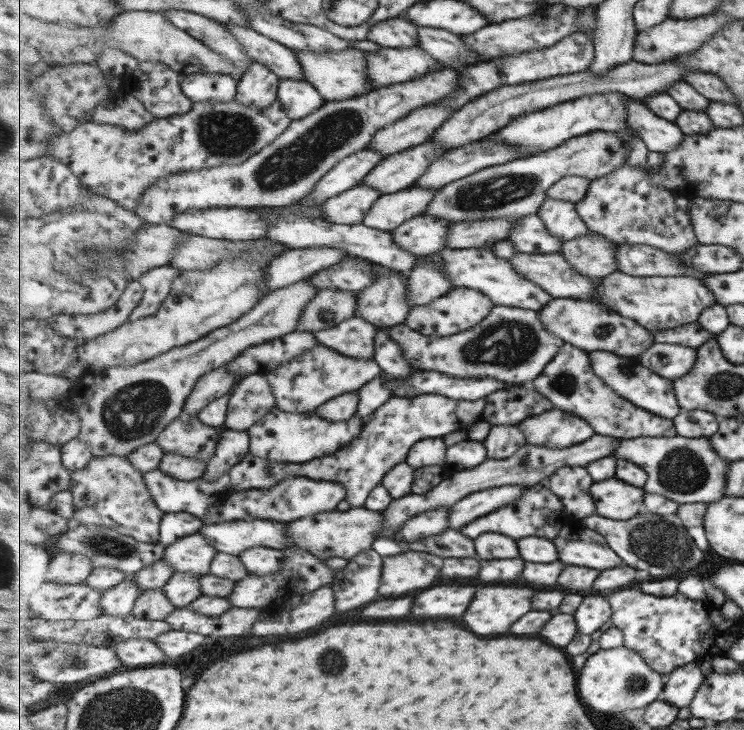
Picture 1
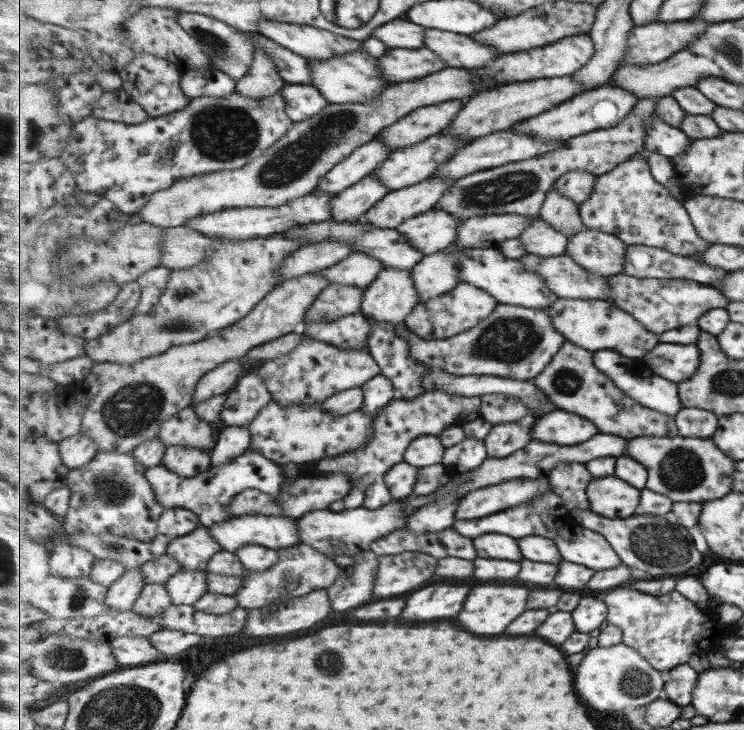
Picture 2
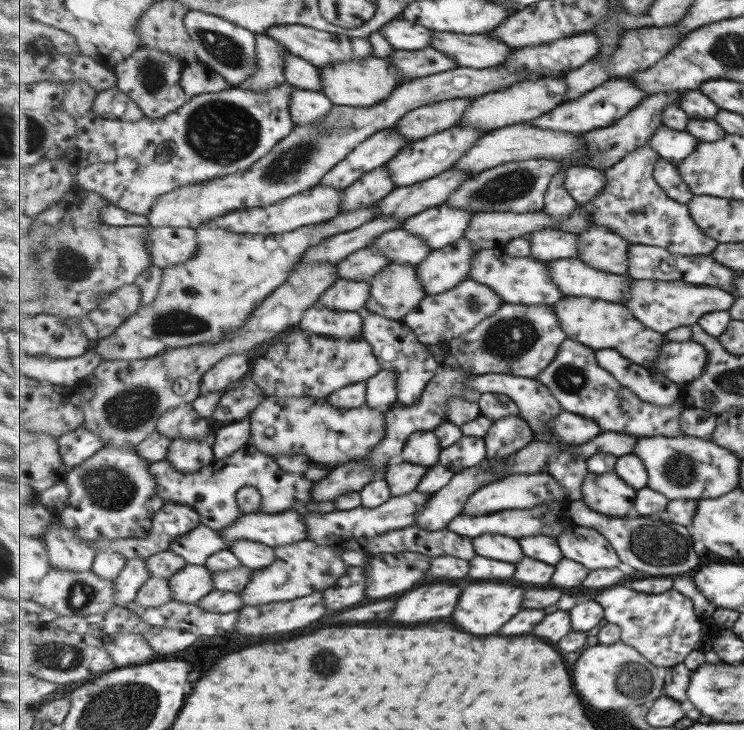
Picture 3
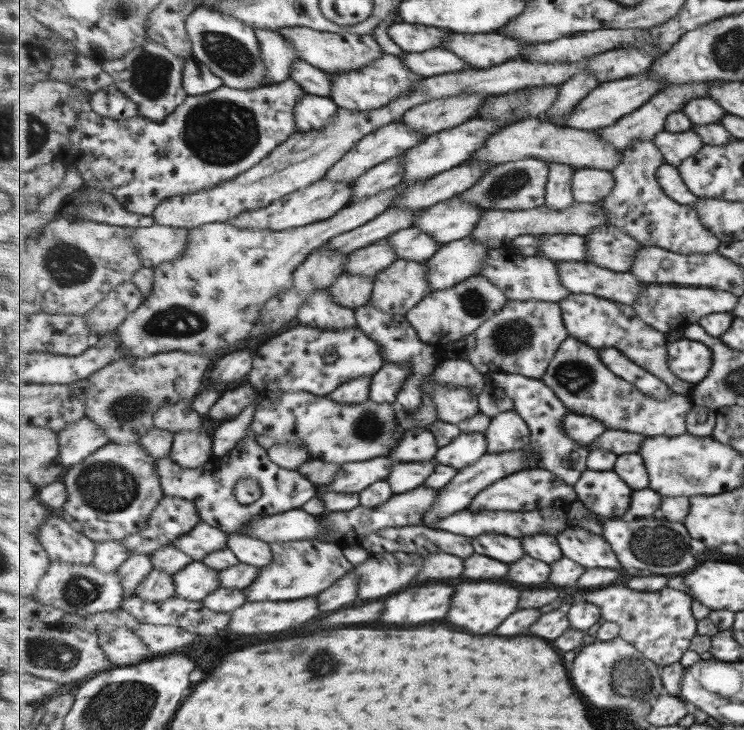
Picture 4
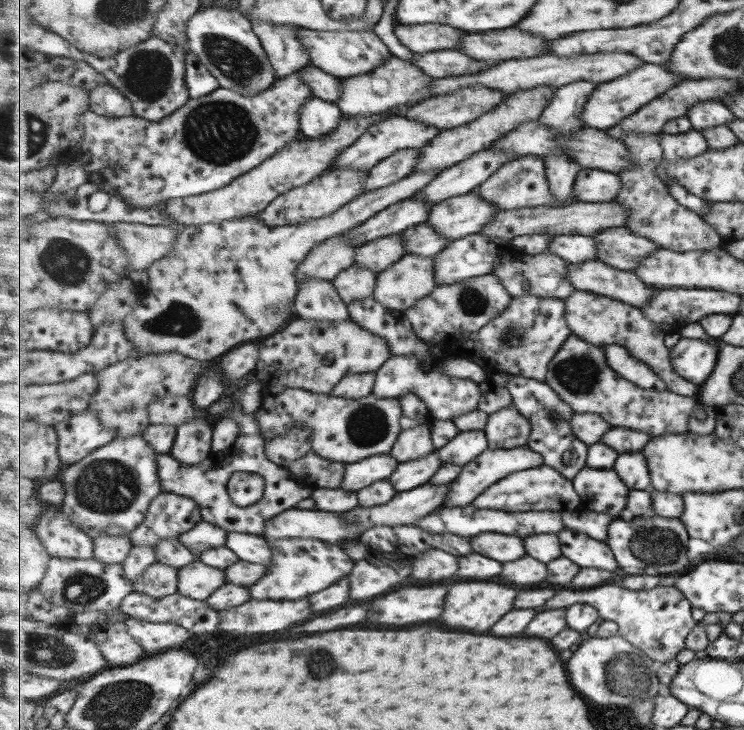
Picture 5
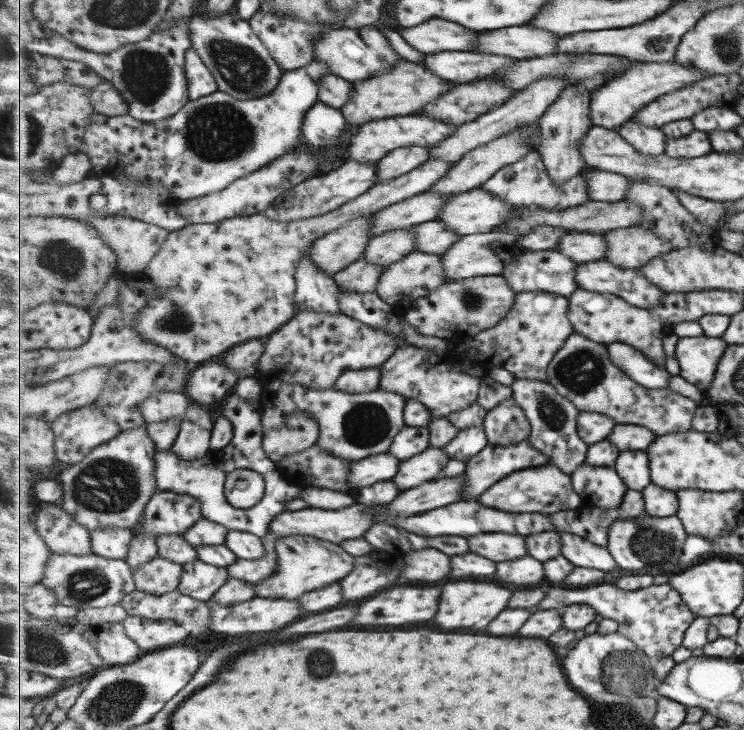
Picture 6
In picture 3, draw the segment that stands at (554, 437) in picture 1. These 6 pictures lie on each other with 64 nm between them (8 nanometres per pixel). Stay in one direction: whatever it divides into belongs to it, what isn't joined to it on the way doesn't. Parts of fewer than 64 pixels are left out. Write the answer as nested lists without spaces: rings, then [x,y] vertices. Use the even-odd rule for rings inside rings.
[[[565,410],[549,422],[549,428],[553,428],[553,435],[559,436],[569,444],[591,442],[603,432],[597,421]]]

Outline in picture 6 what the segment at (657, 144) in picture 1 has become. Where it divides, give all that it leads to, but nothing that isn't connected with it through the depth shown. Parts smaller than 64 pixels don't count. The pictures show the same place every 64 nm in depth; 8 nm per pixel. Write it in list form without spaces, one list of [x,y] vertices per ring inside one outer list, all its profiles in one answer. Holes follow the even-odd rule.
[[[694,131],[681,139],[669,139],[666,154],[678,159],[694,159],[700,156],[711,155],[715,149],[707,132]]]

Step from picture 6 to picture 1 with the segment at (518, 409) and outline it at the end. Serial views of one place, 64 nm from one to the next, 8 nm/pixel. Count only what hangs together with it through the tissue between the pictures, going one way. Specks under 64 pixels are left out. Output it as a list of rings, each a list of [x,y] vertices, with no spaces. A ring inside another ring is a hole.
[[[493,426],[489,438],[485,440],[489,458],[509,458],[525,444],[527,436],[519,426]]]

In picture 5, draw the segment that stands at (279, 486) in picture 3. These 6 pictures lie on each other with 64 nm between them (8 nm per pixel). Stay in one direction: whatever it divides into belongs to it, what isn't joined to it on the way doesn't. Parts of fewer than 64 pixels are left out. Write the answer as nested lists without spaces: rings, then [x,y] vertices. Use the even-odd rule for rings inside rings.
[[[237,403],[231,409],[229,416],[241,426],[241,435],[223,453],[211,452],[207,459],[195,465],[185,464],[169,453],[157,455],[161,486],[165,492],[186,496],[197,501],[203,520],[219,525],[229,533],[242,532],[263,537],[267,520],[297,506],[301,500],[307,500],[313,490],[307,488],[303,482],[293,480],[293,472],[288,467],[273,462],[267,456],[265,437],[261,433],[262,429],[261,424],[257,421],[257,413],[245,414],[243,406]],[[239,471],[257,473],[257,476],[261,478],[263,493],[253,506],[237,506],[229,494],[229,479],[233,473]]]

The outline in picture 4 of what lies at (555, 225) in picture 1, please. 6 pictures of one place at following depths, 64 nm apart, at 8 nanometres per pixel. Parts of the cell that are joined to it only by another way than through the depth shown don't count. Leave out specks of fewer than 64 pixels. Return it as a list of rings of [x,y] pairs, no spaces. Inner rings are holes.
[[[561,161],[551,163],[545,204],[555,210],[563,210],[573,206],[576,197],[573,194],[572,185],[576,170],[569,163],[565,164]]]

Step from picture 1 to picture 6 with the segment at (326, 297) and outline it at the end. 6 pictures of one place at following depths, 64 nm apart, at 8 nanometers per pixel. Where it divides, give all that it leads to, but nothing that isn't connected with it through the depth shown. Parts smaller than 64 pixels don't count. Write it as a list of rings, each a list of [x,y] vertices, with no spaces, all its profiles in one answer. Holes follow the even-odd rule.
[[[361,258],[333,277],[337,286],[343,291],[372,293],[377,290],[381,275],[386,269],[383,265]]]

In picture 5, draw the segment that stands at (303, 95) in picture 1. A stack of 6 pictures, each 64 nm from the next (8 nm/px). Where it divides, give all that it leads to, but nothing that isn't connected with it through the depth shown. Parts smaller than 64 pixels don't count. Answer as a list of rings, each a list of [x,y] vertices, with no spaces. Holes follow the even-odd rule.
[[[311,98],[305,107],[301,108],[301,131],[304,138],[323,139],[332,134],[341,125],[344,113],[334,102],[323,100],[323,98]]]

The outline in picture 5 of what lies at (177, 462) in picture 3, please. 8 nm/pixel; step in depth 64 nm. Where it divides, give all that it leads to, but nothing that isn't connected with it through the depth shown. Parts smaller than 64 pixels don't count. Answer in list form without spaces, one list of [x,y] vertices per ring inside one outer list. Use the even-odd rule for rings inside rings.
[[[200,411],[193,421],[178,427],[172,455],[185,464],[201,463],[212,452],[213,434],[214,426],[209,424],[206,412]]]

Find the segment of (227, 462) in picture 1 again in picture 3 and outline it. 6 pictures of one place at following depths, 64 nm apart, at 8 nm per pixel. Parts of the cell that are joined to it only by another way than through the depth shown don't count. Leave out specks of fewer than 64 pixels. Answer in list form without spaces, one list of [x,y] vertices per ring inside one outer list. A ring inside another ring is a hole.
[[[247,416],[241,421],[227,423],[216,432],[214,442],[214,459],[223,460],[234,455],[237,450],[244,447],[251,439],[251,420]]]

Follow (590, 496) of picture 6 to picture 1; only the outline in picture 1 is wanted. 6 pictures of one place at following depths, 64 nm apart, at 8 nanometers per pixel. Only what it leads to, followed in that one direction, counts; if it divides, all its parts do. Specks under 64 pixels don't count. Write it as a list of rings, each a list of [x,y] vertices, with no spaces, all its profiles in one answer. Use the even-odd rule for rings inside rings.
[[[609,478],[591,486],[597,514],[613,520],[629,520],[643,514],[645,493],[644,488],[625,484],[619,478]]]

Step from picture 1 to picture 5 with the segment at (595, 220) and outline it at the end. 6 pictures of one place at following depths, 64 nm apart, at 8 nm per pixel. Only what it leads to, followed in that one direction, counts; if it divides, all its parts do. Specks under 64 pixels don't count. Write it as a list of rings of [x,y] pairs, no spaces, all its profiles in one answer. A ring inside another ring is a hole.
[[[631,132],[624,137],[624,144],[630,150],[631,166],[628,175],[622,176],[624,188],[617,196],[617,203],[631,209],[627,227],[637,235],[649,237],[657,242],[662,249],[679,252],[691,252],[693,250],[710,250],[723,246],[724,238],[717,232],[713,225],[709,225],[705,218],[697,212],[689,210],[669,191],[668,184],[657,172],[657,166],[663,162],[664,149],[661,134],[644,134],[643,132]]]

